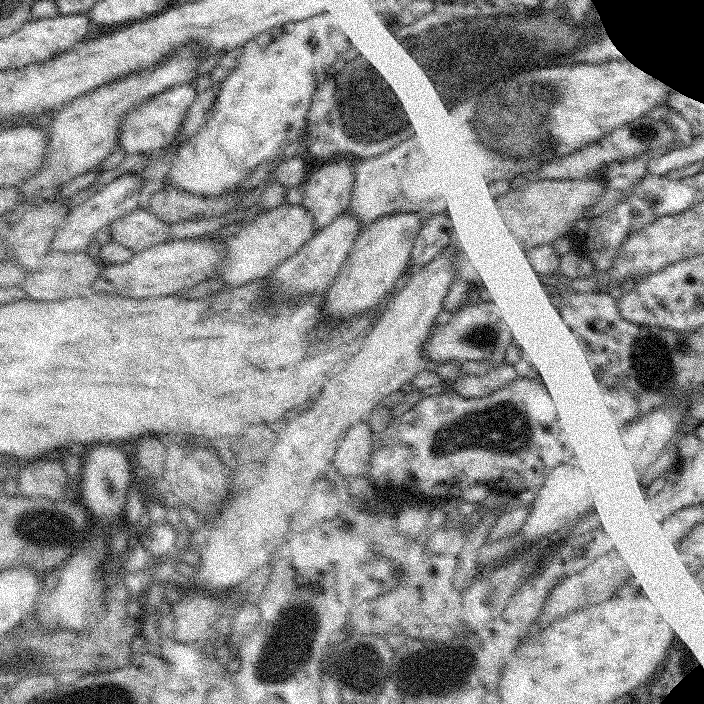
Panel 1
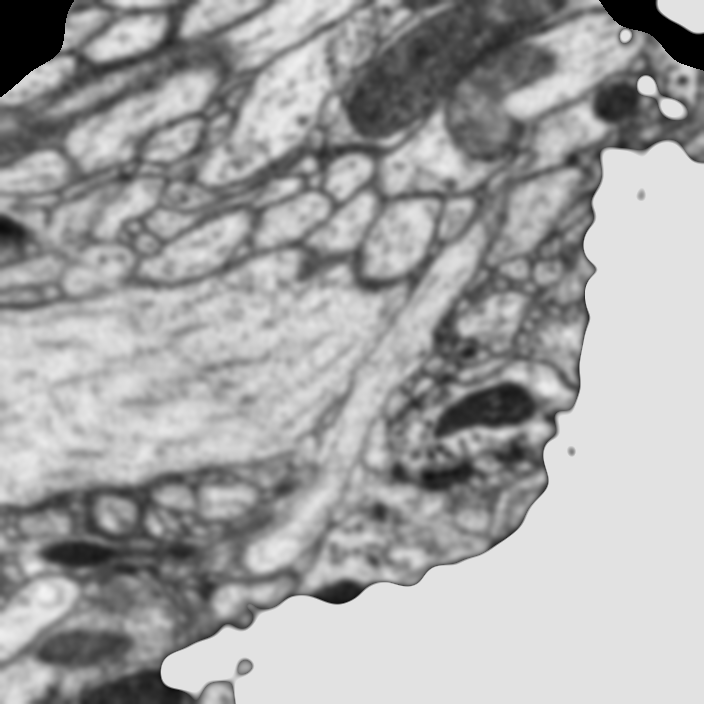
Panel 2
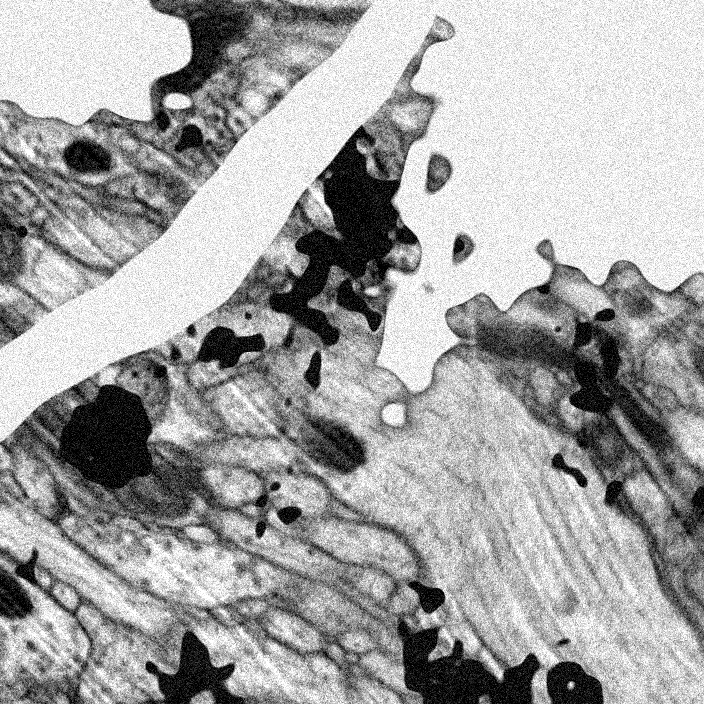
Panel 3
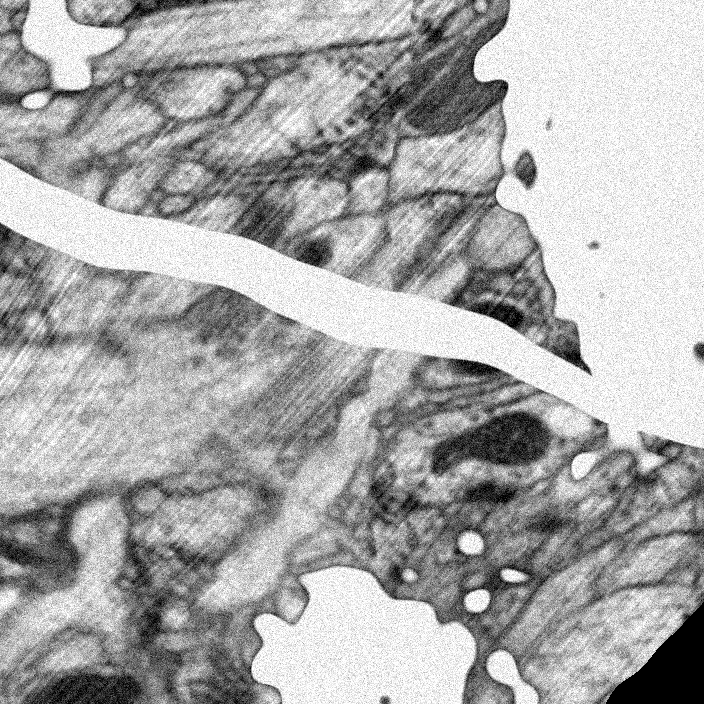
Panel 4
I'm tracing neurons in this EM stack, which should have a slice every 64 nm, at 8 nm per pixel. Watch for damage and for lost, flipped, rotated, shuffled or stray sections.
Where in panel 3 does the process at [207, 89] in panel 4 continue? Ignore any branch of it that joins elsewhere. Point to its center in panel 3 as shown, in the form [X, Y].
[288, 627]

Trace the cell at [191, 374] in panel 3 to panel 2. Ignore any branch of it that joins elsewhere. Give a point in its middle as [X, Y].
[457, 213]

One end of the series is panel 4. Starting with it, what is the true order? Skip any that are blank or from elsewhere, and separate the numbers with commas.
4, 1, 2, 3

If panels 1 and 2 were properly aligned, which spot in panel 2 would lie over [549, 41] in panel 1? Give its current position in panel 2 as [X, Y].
[517, 14]

